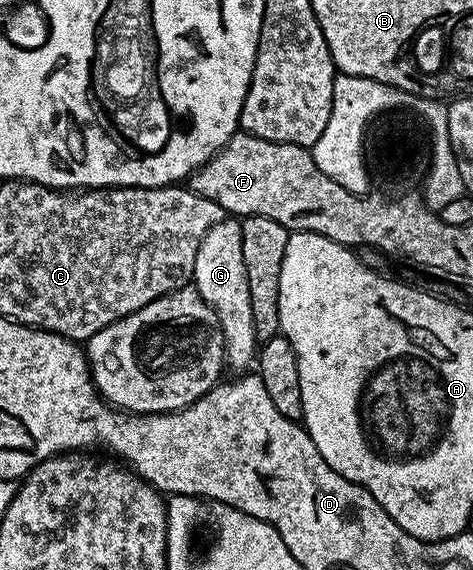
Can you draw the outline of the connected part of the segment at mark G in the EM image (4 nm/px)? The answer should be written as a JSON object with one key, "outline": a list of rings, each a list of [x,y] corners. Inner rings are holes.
{"outline":[[[225,219],[214,223],[210,227],[210,231],[206,231],[206,235],[198,247],[198,255],[194,259],[194,271],[190,281],[200,292],[206,304],[218,315],[224,336],[224,359],[227,368],[229,370],[240,369],[236,371],[247,370],[251,366],[248,364],[251,361],[253,364],[257,360],[258,342],[254,331],[254,315],[250,311],[250,287],[246,279],[246,263],[242,259],[242,227],[239,220]]]}

